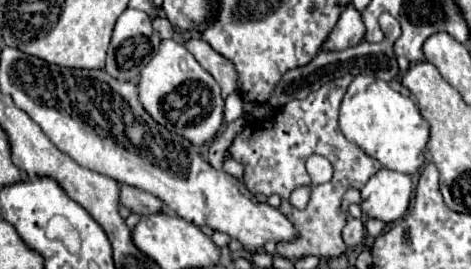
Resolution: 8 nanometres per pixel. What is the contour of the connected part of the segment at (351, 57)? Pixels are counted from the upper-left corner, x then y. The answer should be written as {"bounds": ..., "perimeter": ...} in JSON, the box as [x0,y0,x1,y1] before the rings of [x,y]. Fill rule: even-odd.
{"bounds":[267,39,399,109],"perimeter":[[[385,39],[381,43],[361,41],[359,45],[353,45],[353,47],[343,49],[343,51],[333,51],[333,53],[321,51],[321,53],[317,53],[317,57],[309,65],[297,67],[297,69],[291,69],[289,73],[285,73],[285,77],[281,77],[273,97],[267,103],[271,107],[281,109],[293,97],[307,97],[313,89],[319,89],[319,85],[325,85],[325,81],[333,81],[333,77],[341,77],[347,73],[351,73],[351,75],[375,75],[383,81],[391,81],[393,77],[397,77],[399,67],[397,67],[397,57],[393,53],[391,41],[389,39]]]}

